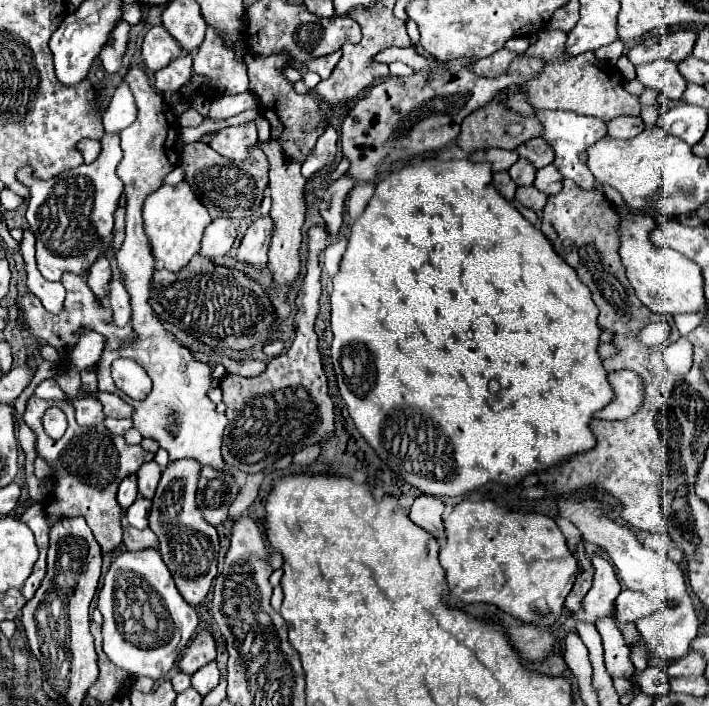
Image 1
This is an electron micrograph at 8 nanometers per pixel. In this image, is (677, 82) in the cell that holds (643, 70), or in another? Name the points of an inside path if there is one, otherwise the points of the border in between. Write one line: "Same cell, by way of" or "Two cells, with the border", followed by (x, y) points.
Same cell, by way of (666, 65)

